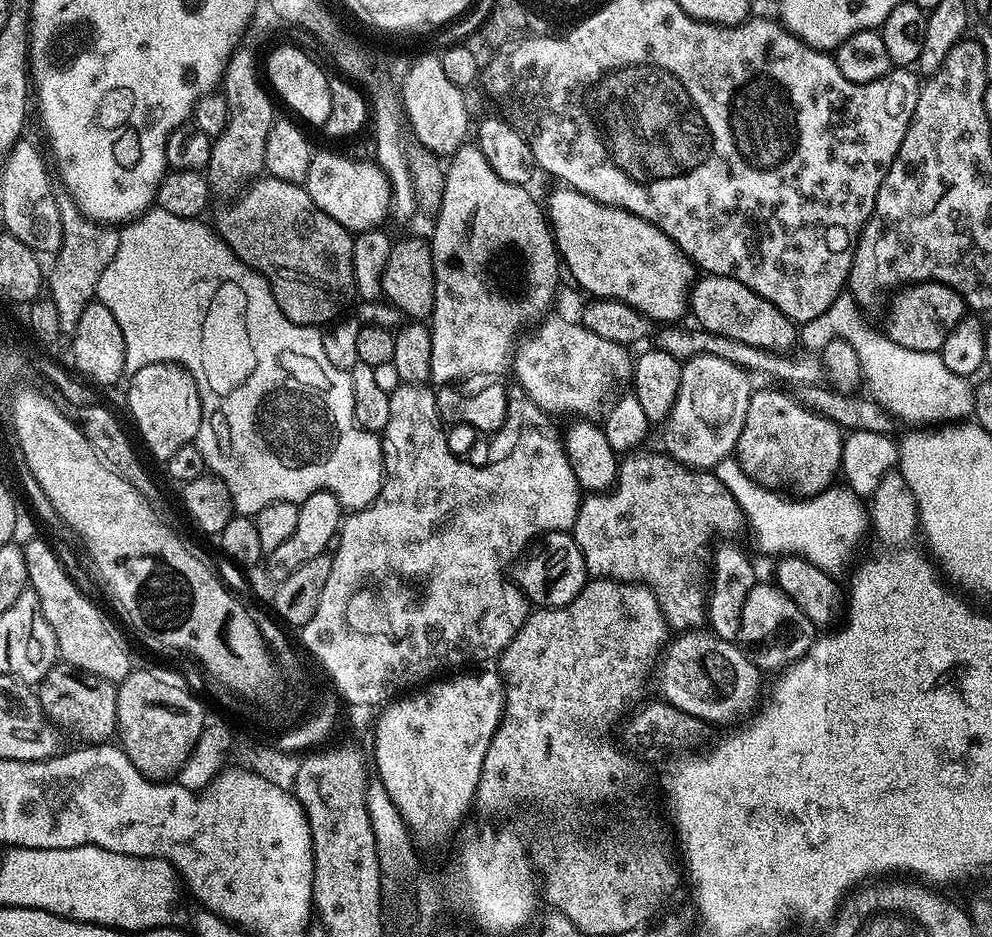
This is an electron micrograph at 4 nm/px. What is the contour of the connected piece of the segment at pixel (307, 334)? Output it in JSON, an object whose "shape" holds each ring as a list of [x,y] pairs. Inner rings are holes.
{"shape":[[[153,207],[136,217],[135,220],[125,223],[119,229],[120,241],[118,242],[118,254],[102,270],[102,278],[98,278],[96,287],[96,300],[106,306],[118,318],[118,326],[122,330],[122,338],[126,346],[125,373],[131,374],[142,370],[147,364],[157,364],[163,360],[169,363],[181,364],[187,368],[192,377],[196,379],[196,385],[200,391],[200,405],[202,406],[202,418],[200,429],[194,441],[194,448],[200,451],[204,464],[211,475],[219,477],[232,494],[232,507],[241,516],[255,518],[262,509],[274,502],[294,502],[300,505],[310,494],[315,492],[332,492],[340,499],[341,509],[359,510],[374,503],[380,492],[380,486],[384,479],[384,449],[382,440],[377,433],[368,432],[355,418],[354,390],[347,371],[339,369],[330,362],[326,356],[323,338],[325,333],[319,327],[311,324],[299,324],[290,322],[286,314],[278,306],[278,302],[272,293],[272,287],[267,280],[255,272],[248,264],[245,264],[236,251],[228,244],[227,240],[219,240],[216,244],[200,244],[200,252],[193,256],[187,256],[184,252],[184,224],[180,224],[180,218],[174,218],[174,214],[166,214],[166,210]],[[188,257],[188,272],[192,276],[184,276],[184,260]]]}

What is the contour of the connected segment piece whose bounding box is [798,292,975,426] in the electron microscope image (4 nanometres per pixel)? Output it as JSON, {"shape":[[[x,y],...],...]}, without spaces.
{"shape":[[[841,293],[825,313],[801,325],[798,332],[801,347],[819,352],[832,341],[849,342],[858,355],[861,379],[869,397],[890,416],[910,426],[960,422],[972,416],[975,389],[967,377],[947,369],[937,352],[899,346],[881,329],[872,328],[859,308],[859,301],[853,299],[851,293]]]}

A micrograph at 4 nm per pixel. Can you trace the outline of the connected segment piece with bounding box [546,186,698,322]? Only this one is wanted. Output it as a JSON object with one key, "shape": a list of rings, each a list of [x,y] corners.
{"shape":[[[567,186],[557,187],[557,192],[546,200],[546,215],[550,221],[556,251],[563,267],[593,297],[621,300],[644,313],[649,321],[676,322],[690,308],[692,286],[698,279],[698,269],[690,257],[658,226],[638,218],[633,212],[611,208]]]}

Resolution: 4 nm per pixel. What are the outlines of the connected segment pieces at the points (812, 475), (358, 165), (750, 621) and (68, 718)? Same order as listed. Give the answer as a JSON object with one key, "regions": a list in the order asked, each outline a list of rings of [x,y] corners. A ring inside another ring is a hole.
{"regions":[[[[753,391],[746,410],[746,422],[742,422],[742,432],[738,434],[734,455],[746,475],[762,486],[796,498],[817,496],[819,492],[833,487],[835,480],[832,479],[835,476],[837,478],[841,471],[840,459],[845,437],[842,429],[834,422],[806,410],[796,401],[795,396],[784,392]]],[[[317,151],[310,162],[310,174],[306,185],[310,198],[334,222],[353,234],[380,228],[383,220],[390,216],[392,186],[380,165],[368,160],[351,160],[336,152]]],[[[757,582],[750,594],[746,594],[746,606],[742,606],[742,626],[736,640],[757,668],[787,668],[808,653],[817,636],[816,625],[810,622],[810,618],[806,618],[806,614],[802,614],[802,610],[798,610],[796,603],[775,583]]],[[[63,662],[53,664],[52,669],[38,685],[40,706],[50,725],[55,726],[61,733],[64,731],[66,735],[73,736],[81,745],[109,743],[117,735],[117,685],[110,680],[81,678],[81,676],[80,669],[70,664]]]]}

